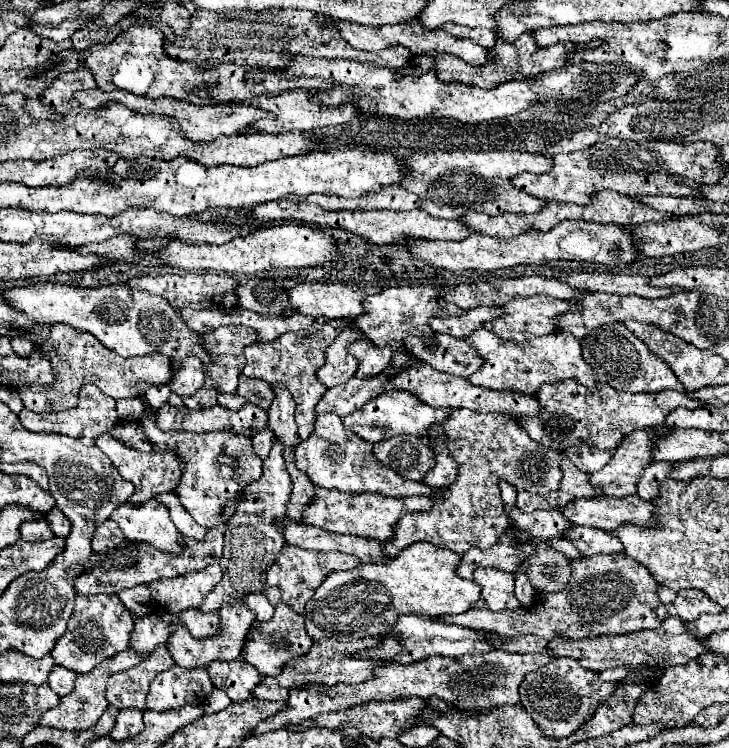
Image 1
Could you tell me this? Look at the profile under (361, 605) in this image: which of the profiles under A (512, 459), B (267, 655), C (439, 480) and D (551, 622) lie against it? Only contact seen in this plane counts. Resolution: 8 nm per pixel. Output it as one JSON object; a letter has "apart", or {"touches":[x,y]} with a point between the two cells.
{"A":{"touches":[427,541]},"B":{"touches":[305,627]},"C":"apart","D":{"touches":[455,613]}}

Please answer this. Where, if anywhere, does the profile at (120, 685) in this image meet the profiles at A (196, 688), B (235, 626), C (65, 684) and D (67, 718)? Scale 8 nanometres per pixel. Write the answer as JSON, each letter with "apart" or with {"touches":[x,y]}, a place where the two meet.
{"A":{"touches":[151,682]},"B":{"touches":[170,653]},"C":"apart","D":{"touches":[119,671]}}

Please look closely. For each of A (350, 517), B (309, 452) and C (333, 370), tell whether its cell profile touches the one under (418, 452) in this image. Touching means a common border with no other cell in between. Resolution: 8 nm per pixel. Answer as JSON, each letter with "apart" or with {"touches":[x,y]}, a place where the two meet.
{"A":"apart","B":{"touches":[390,467]},"C":"apart"}

